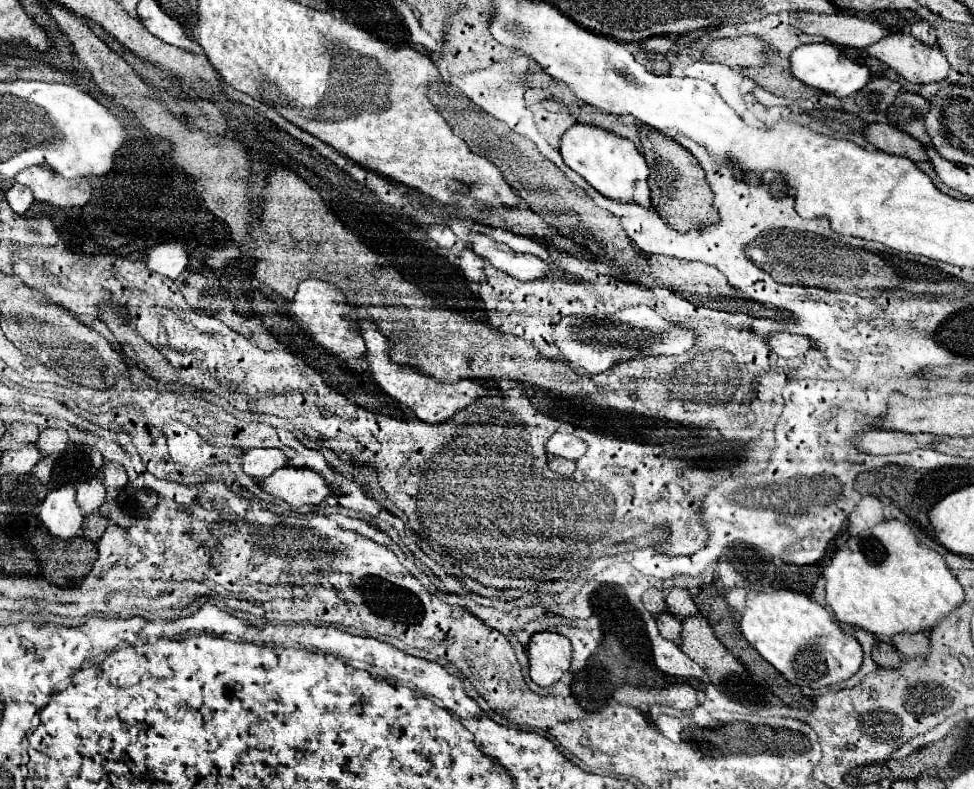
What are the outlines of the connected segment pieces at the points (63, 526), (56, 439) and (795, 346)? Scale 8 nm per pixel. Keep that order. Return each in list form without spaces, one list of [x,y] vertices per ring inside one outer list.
[[[63,484],[63,488],[51,490],[41,504],[39,520],[49,530],[51,536],[63,540],[79,536],[83,512],[79,512],[79,504],[75,500],[75,486]]]
[[[45,428],[39,434],[39,440],[35,442],[37,448],[47,456],[47,454],[57,454],[63,452],[67,446],[67,432],[61,428]]]
[[[771,332],[771,334],[765,336],[765,342],[771,346],[771,350],[777,356],[783,356],[783,358],[801,356],[809,348],[813,348],[809,338],[797,336],[797,334],[789,334],[789,332]]]

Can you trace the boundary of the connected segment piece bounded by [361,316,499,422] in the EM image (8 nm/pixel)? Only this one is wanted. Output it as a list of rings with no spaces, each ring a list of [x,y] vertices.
[[[363,316],[363,338],[367,344],[367,364],[369,370],[373,374],[373,378],[379,382],[379,386],[395,400],[399,400],[401,404],[409,406],[413,410],[413,414],[423,420],[423,422],[445,422],[449,420],[457,410],[465,408],[467,404],[475,402],[479,396],[499,396],[497,388],[491,386],[483,386],[475,380],[461,380],[455,384],[443,384],[437,382],[429,376],[423,376],[421,372],[417,372],[415,368],[409,366],[397,366],[387,358],[387,340],[383,338],[383,334],[375,328],[375,324],[369,320],[369,316]]]

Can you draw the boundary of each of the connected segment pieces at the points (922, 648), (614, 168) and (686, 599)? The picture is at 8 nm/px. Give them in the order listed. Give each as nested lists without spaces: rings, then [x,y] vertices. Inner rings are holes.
[[[923,632],[899,634],[899,636],[893,636],[891,642],[905,656],[919,656],[919,654],[927,654],[929,652],[929,638]]]
[[[577,122],[571,128],[567,128],[559,144],[561,144],[559,150],[561,150],[563,162],[571,170],[575,170],[579,176],[583,176],[603,196],[651,206],[649,186],[647,186],[649,168],[645,164],[645,158],[641,156],[641,152],[635,148],[631,140],[623,136],[615,136],[615,132],[607,132],[593,124]]]
[[[671,588],[667,592],[667,596],[665,596],[665,602],[667,602],[667,610],[677,618],[685,618],[685,616],[697,614],[697,608],[693,604],[693,598],[691,598],[689,590]]]

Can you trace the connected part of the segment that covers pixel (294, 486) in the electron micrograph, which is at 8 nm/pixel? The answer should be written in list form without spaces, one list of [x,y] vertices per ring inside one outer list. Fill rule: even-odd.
[[[281,468],[261,480],[261,486],[265,492],[289,502],[291,506],[321,504],[331,494],[327,480],[309,468]]]

